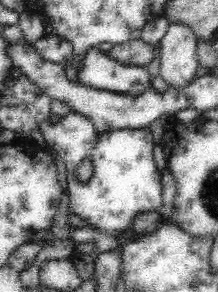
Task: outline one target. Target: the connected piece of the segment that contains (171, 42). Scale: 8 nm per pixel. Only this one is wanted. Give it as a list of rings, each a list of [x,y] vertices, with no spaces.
[[[170,21],[159,46],[159,74],[168,85],[185,87],[197,77],[197,38],[190,27],[184,23]]]

